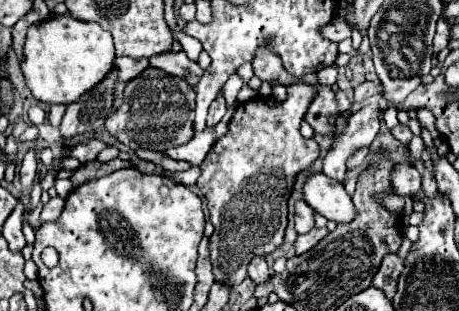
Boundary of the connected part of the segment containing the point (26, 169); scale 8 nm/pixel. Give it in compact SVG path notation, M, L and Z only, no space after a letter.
M29 151L25 157L23 157L23 163L21 163L21 169L19 169L19 177L21 177L21 185L23 187L31 187L35 177L37 177L37 161L35 161L35 151Z

